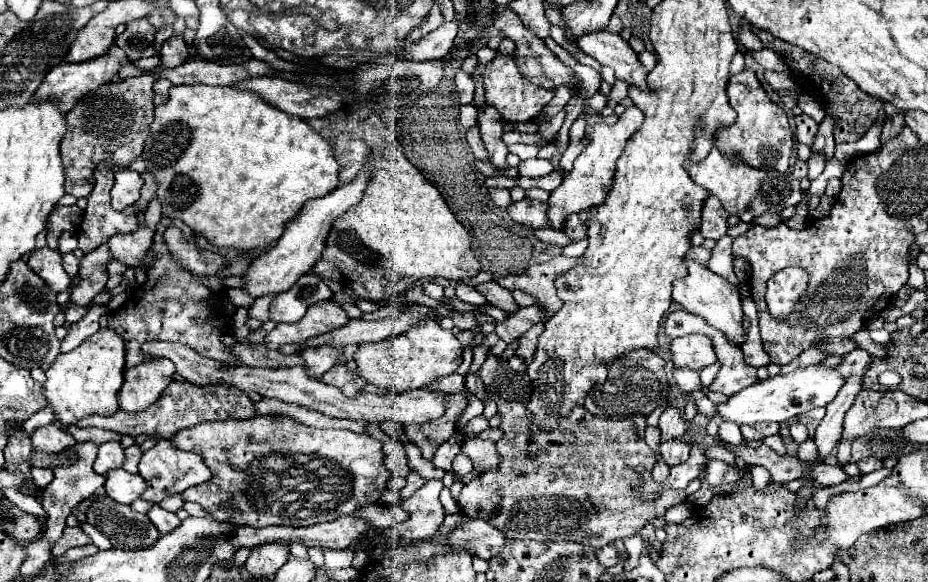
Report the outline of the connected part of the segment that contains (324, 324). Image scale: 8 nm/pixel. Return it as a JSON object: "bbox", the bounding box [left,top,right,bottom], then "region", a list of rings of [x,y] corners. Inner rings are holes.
{"bbox":[265,300,349,350],"region":[[[323,300],[307,308],[307,314],[295,324],[277,324],[265,336],[265,344],[277,350],[283,344],[299,344],[307,338],[319,336],[323,332],[331,332],[349,322],[347,312],[335,300]]]}

